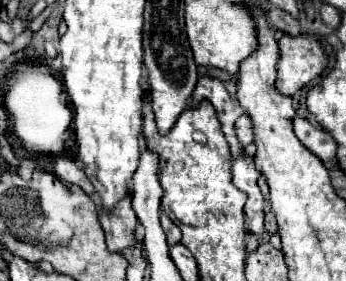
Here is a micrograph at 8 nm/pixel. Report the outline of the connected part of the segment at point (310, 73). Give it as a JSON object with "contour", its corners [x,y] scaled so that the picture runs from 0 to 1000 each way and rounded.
{"contour":[[[818,128],[806,142],[801,320],[824,342],[858,335],[945,242],[951,199],[910,128]]]}

